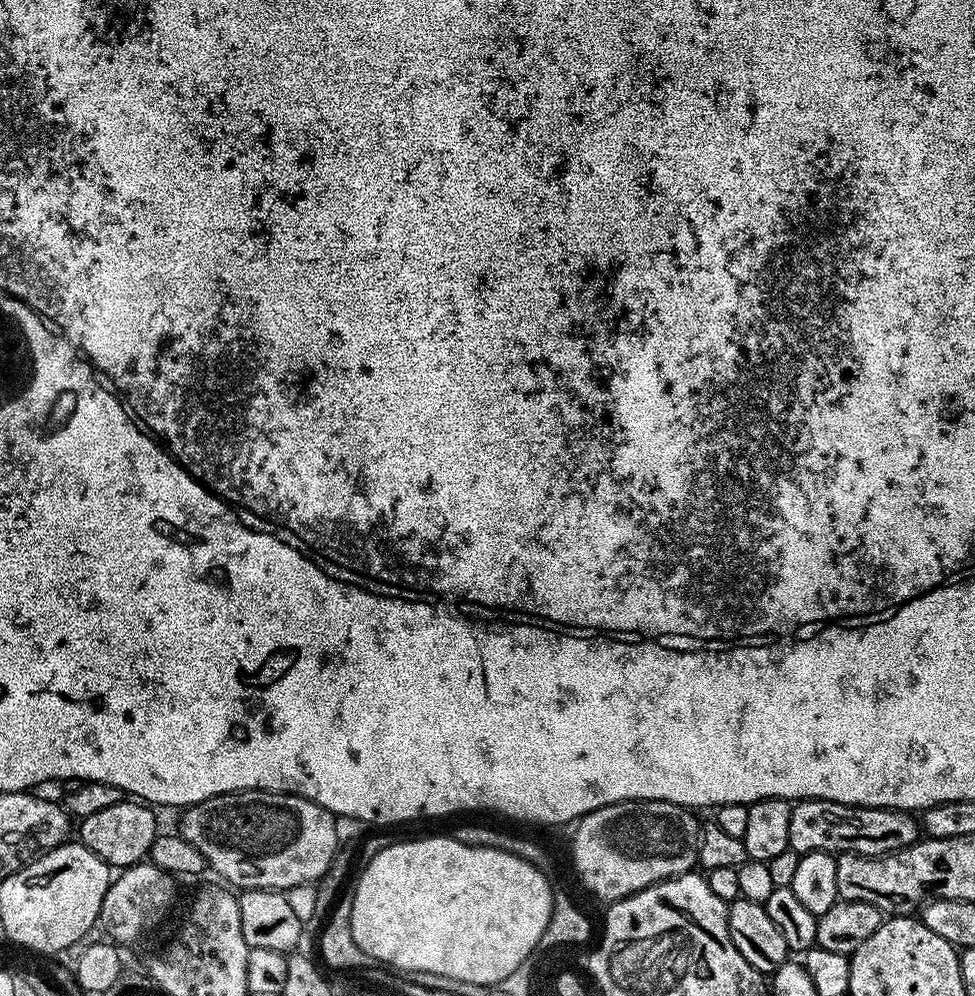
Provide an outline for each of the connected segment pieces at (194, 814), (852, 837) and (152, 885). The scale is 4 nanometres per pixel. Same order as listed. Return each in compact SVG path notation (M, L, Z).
M227 792L206 802L190 804L179 816L178 835L202 853L209 869L213 873L216 871L221 881L236 890L257 888L284 892L294 886L316 884L326 874L337 848L342 844L340 832L336 829L337 817L322 806L289 792Z
M801 800L792 804L790 814L789 849L798 853L805 852L853 852L859 856L884 856L887 852L897 852L909 848L921 839L922 828L911 811L895 808L864 808L861 804L839 804L829 800Z
M152 863L136 864L123 869L114 879L103 899L100 922L108 928L115 943L125 946L138 941L144 932L161 922L176 894L175 879Z

